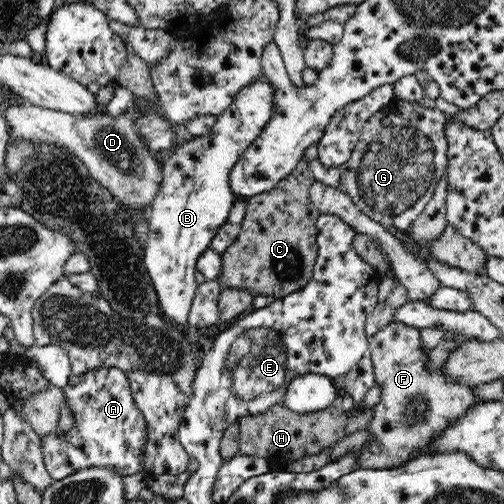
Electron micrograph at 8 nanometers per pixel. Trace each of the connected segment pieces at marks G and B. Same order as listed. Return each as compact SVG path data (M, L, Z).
M390 101L372 114L363 127L359 143L350 160L338 168L340 190L346 192L358 210L376 220L386 229L393 227L407 232L428 204L436 184L447 170L448 138L445 128L447 114L436 107L425 107L414 101Z
M263 78L250 86L242 87L232 104L221 115L216 116L216 123L209 134L184 142L174 150L162 166L164 169L162 188L148 214L150 232L148 232L148 246L144 250L144 261L154 290L158 294L160 314L163 318L168 318L172 324L182 327L184 331L189 327L188 316L199 285L194 277L197 271L196 262L204 250L210 246L213 234L216 234L228 216L228 211L235 199L235 194L230 189L230 172L272 118L272 95L272 87L264 82Z

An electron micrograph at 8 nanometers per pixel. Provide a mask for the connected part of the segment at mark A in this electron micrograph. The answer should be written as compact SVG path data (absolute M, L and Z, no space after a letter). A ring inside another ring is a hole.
M100 368L88 374L73 375L63 389L66 406L76 415L76 426L64 436L55 436L55 433L42 436L44 464L51 478L62 480L90 466L112 466L124 477L144 471L147 426L143 414L136 408L124 372L117 368Z

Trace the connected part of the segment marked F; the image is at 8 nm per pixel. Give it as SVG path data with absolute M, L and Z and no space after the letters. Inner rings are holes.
M394 321L370 336L370 356L376 384L382 387L380 404L367 428L376 435L372 444L358 451L361 469L386 470L410 460L416 447L423 447L441 431L446 423L460 418L475 402L475 387L449 384L441 370L429 372L425 368L426 352L420 342L419 329Z

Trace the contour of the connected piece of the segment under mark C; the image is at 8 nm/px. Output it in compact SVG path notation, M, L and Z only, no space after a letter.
M302 158L298 168L282 182L278 182L272 190L242 199L245 202L245 215L240 232L236 235L235 241L220 254L222 270L215 281L221 285L221 288L240 288L251 294L253 298L266 296L270 300L277 300L308 284L318 252L315 222L320 216L320 211L312 202L309 191L310 186L315 182L308 163Z

